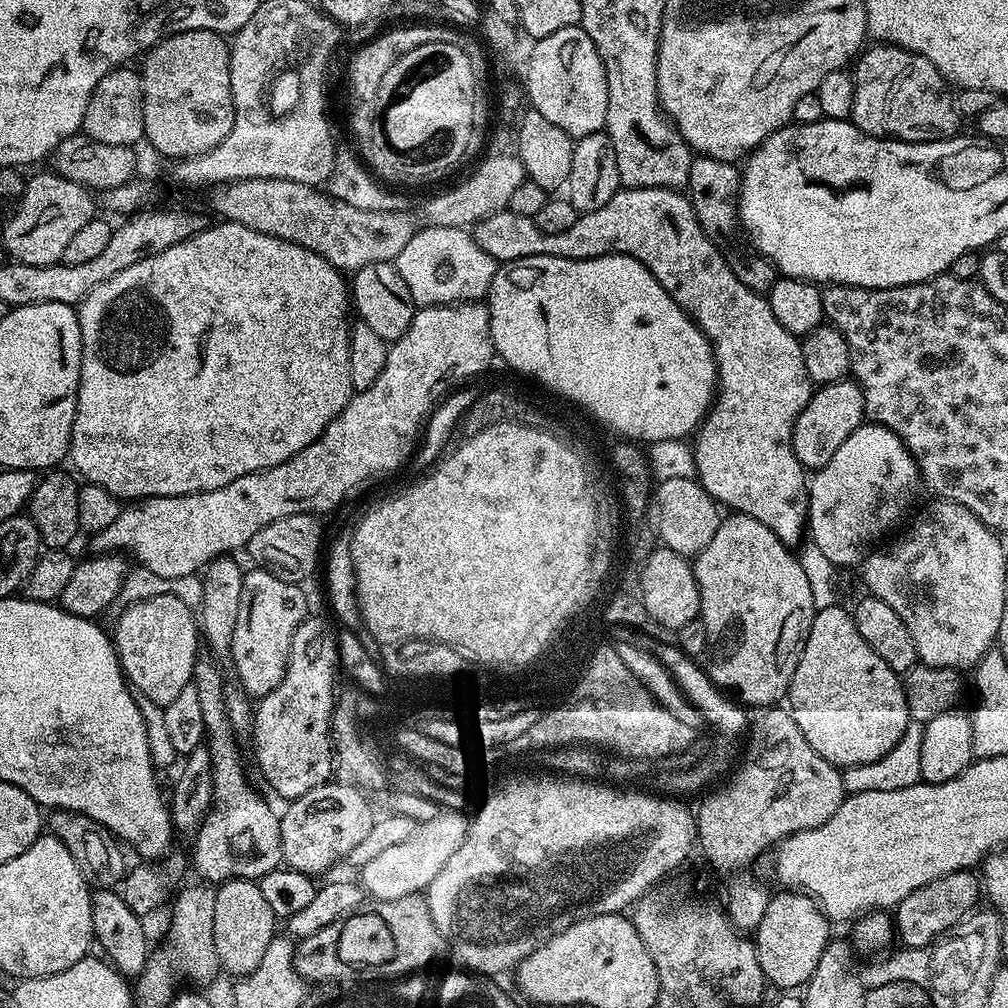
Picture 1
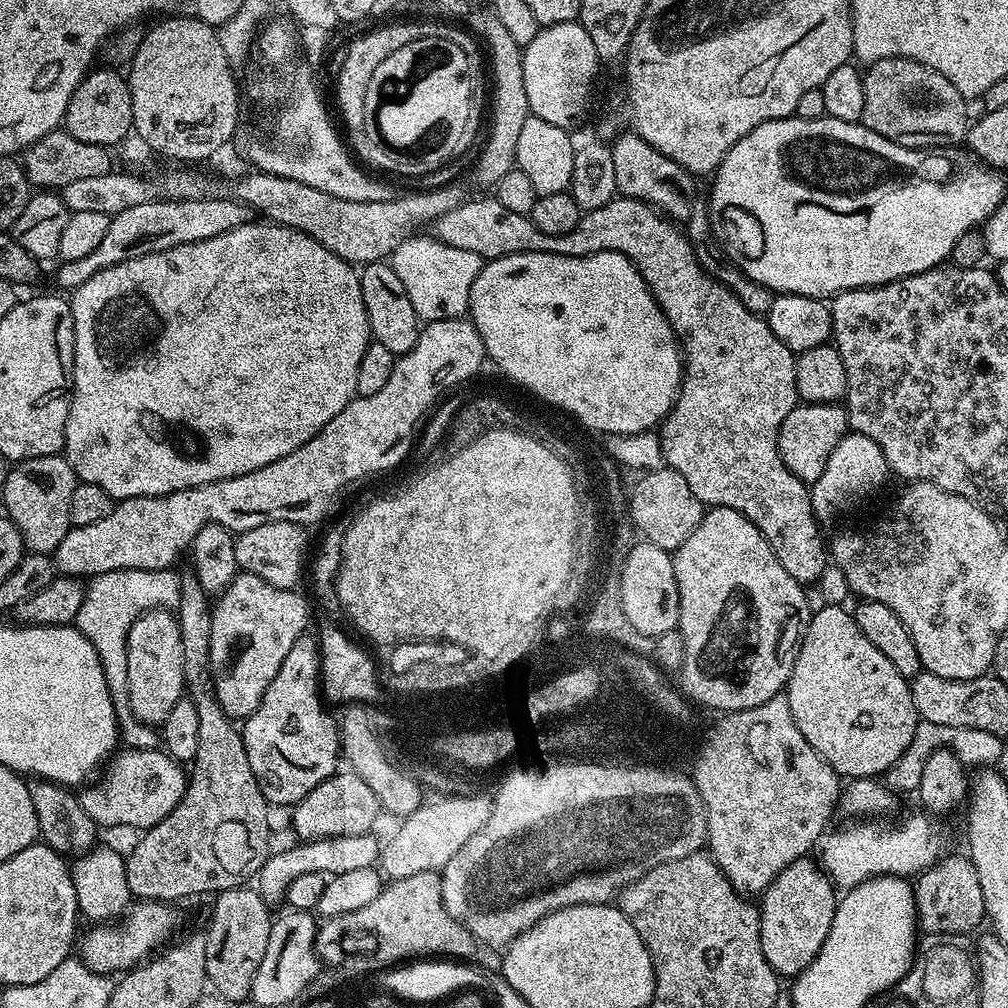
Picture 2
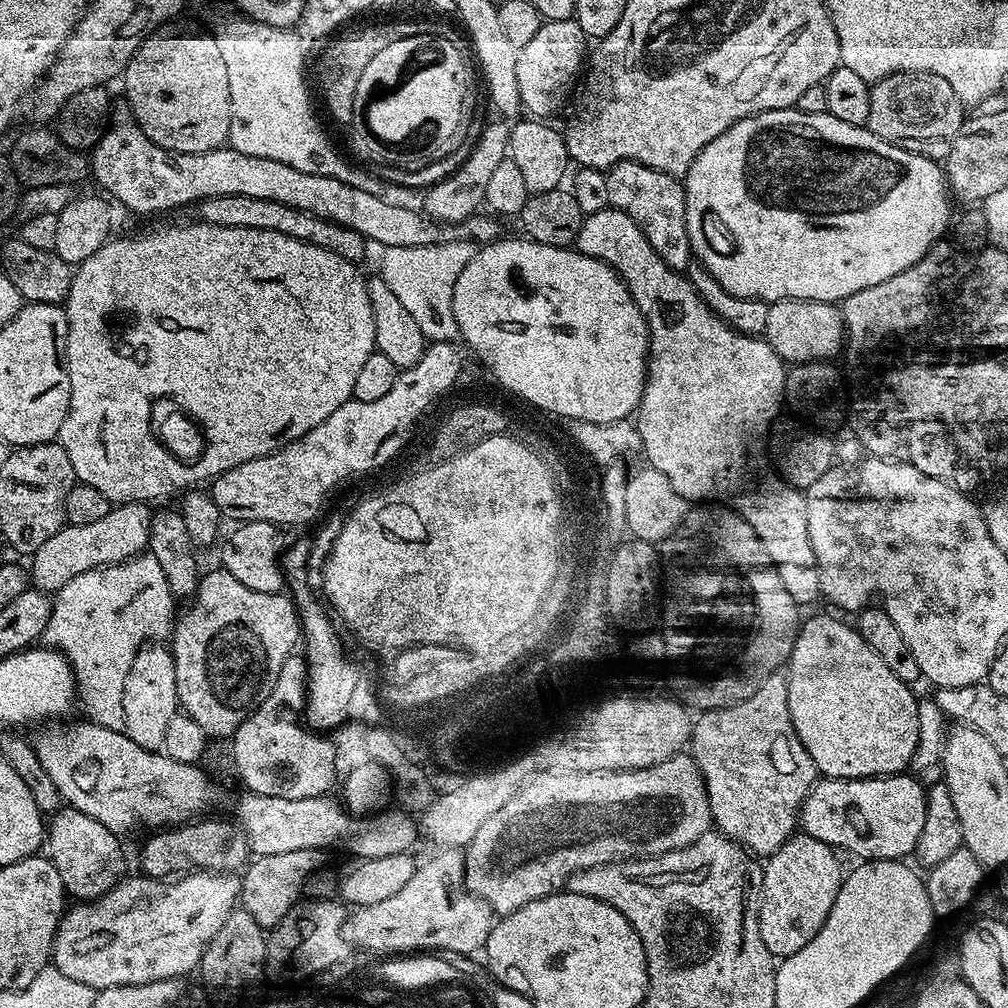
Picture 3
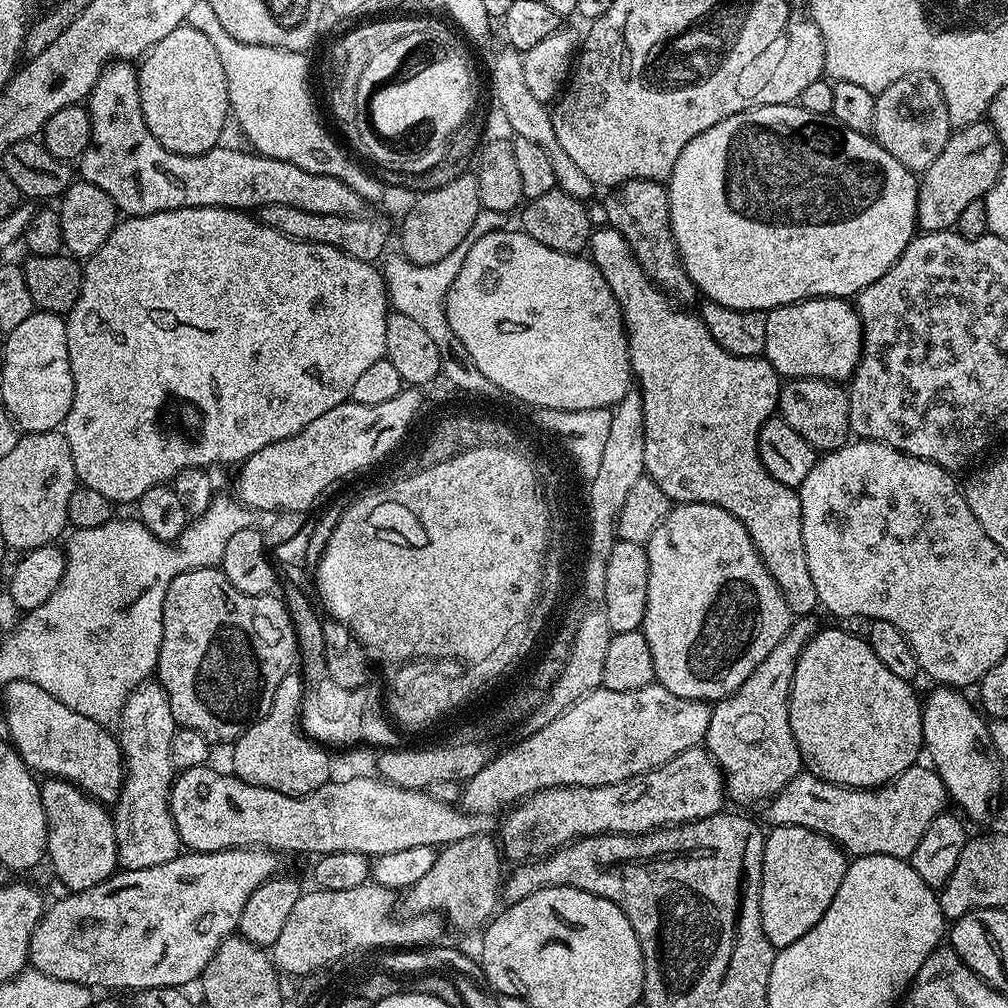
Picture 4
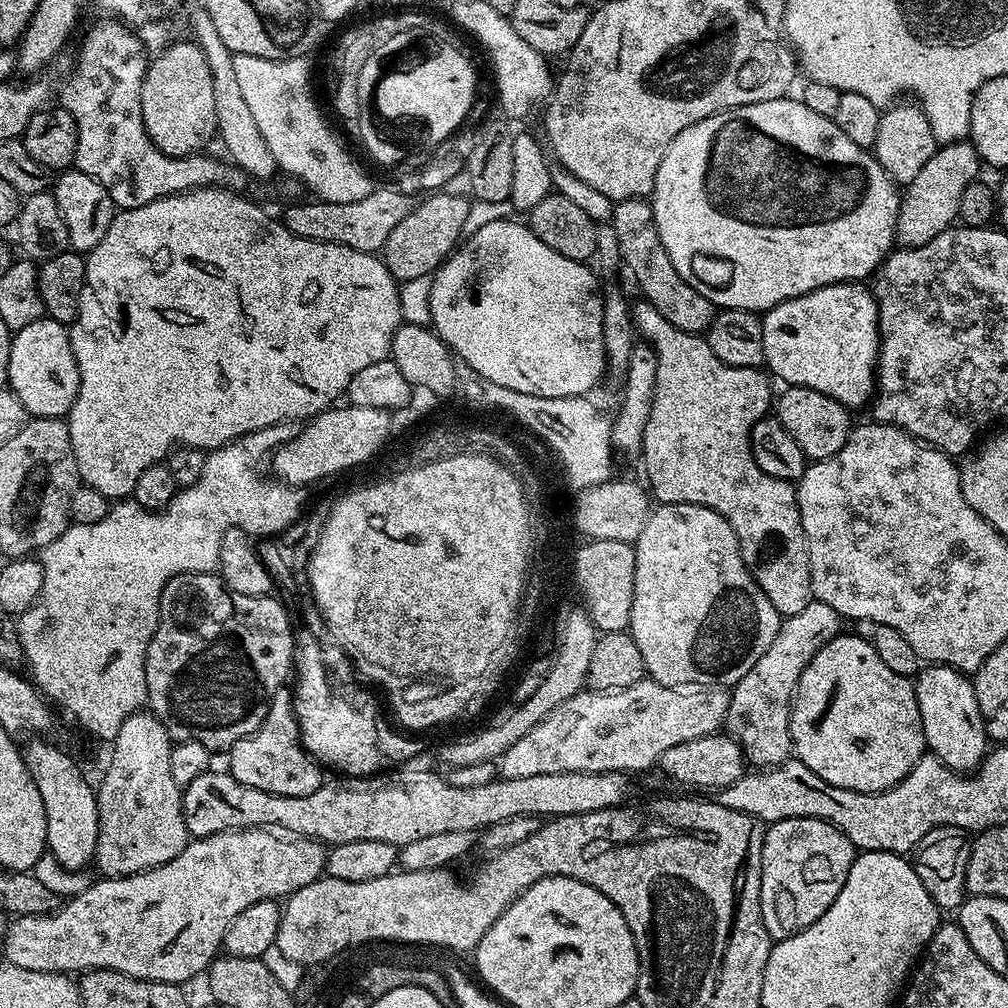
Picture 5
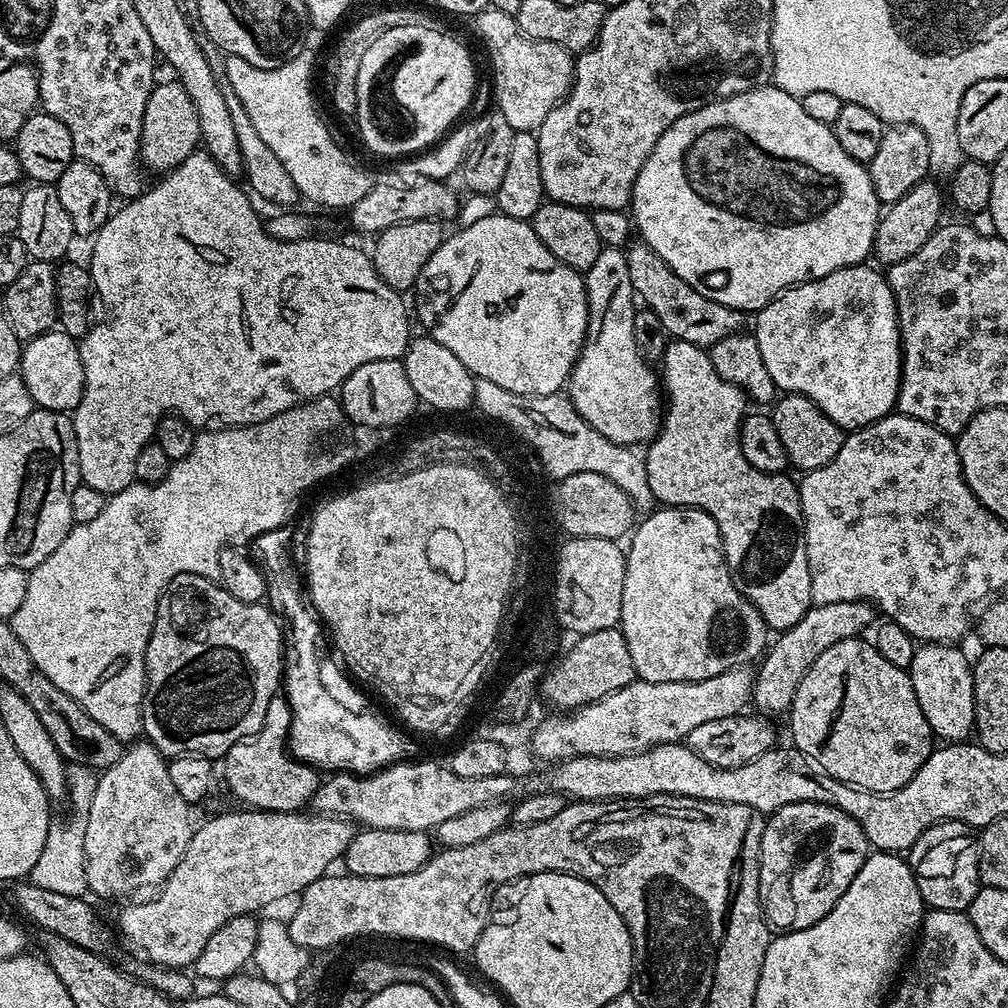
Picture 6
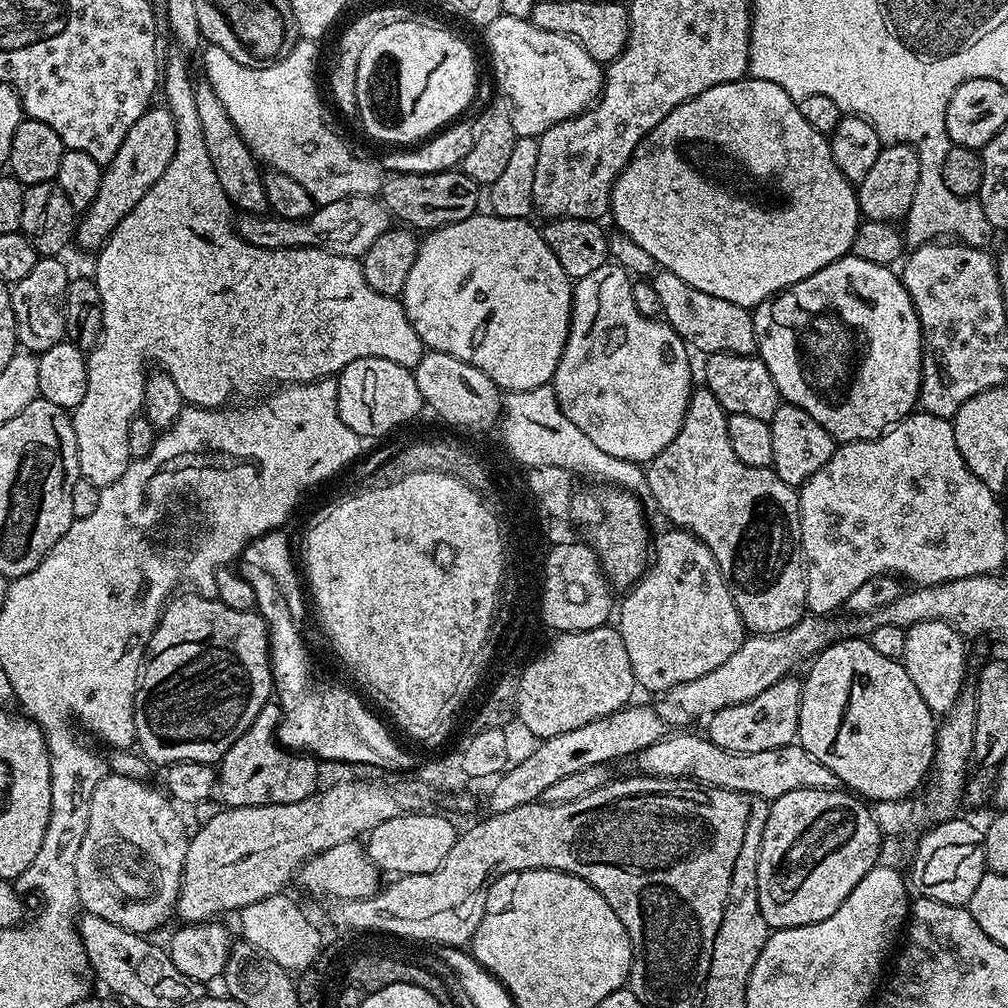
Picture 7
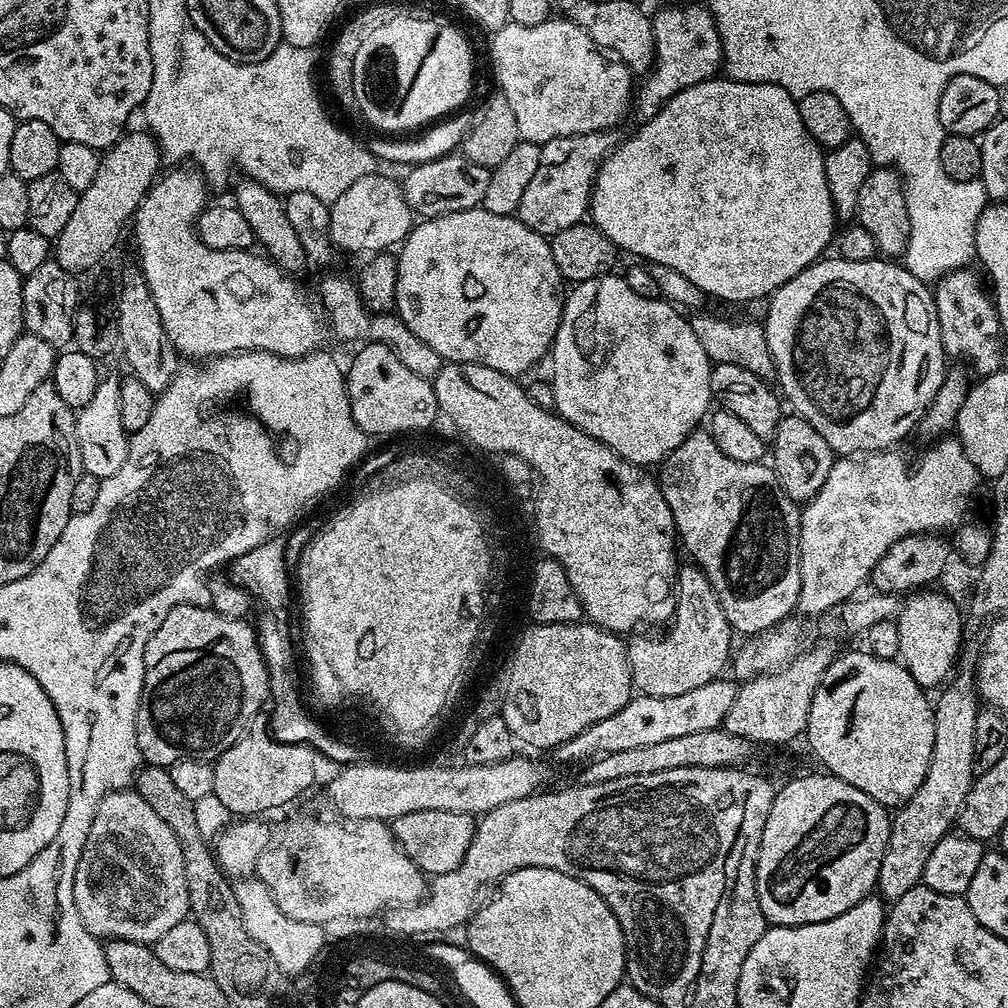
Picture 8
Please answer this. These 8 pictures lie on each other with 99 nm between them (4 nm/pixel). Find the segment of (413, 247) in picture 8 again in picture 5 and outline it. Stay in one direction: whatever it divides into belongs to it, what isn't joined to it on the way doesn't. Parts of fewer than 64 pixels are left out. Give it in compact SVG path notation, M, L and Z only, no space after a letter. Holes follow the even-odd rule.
M499 220L482 226L482 230L472 232L469 240L455 249L447 260L430 276L430 318L431 327L440 341L448 348L459 363L470 366L470 370L478 370L486 382L494 382L494 386L506 386L506 390L518 390L518 394L534 394L538 398L570 398L571 396L588 396L600 384L606 369L604 355L604 296L600 292L600 284L594 273L588 269L587 263L562 258L558 250L550 250L542 238L538 238L528 228L527 223L516 220Z

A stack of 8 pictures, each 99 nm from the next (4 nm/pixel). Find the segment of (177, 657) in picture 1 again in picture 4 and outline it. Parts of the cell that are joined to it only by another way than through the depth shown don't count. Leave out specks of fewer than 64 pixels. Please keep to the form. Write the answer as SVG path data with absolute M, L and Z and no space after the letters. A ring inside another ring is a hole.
M155 679L139 684L122 706L118 739L124 756L124 781L111 809L116 859L121 869L146 870L146 866L162 866L162 862L181 855L180 835L168 805L174 779L170 738L174 738L177 727L174 714L170 714L170 702Z

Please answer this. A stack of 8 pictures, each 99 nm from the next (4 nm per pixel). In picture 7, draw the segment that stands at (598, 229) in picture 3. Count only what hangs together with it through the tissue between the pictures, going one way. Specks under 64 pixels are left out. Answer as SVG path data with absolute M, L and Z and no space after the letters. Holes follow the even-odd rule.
M700 386L693 391L686 410L686 418L682 422L678 434L674 434L674 442L670 442L670 446L666 446L666 450L662 450L662 454L655 456L647 465L650 500L651 503L654 502L660 507L661 514L672 523L669 525L685 532L694 533L708 547L710 554L714 554L714 562L718 562L718 566L722 570L724 581L727 582L730 594L734 598L734 606L738 606L738 614L742 618L745 629L758 636L779 636L780 633L790 630L798 621L804 619L808 606L806 598L808 573L804 551L800 545L800 498L797 489L782 482L782 478L778 478L778 474L772 468L755 468L738 462L734 449L730 447L730 436L726 434L728 417L729 413L725 412L724 407L718 402L718 398L714 398L714 394L710 394L708 388Z

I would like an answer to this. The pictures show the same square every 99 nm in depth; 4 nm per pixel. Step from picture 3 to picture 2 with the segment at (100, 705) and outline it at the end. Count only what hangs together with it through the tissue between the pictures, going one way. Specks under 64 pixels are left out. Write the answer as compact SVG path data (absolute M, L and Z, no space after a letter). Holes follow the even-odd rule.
M114 570L91 577L84 589L84 601L76 615L74 626L98 650L102 670L106 674L106 686L116 684L116 692L128 692L122 688L126 678L126 654L130 626L143 612L154 608L175 610L180 601L180 576L172 570Z

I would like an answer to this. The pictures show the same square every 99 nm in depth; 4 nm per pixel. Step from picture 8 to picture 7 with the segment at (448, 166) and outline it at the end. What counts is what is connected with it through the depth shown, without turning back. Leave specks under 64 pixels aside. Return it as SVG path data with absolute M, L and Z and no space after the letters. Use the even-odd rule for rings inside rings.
M462 170L435 172L434 174L392 174L384 181L384 187L378 193L384 207L401 225L409 229L424 228L431 230L441 228L454 222L462 222L477 211L476 203L481 203L481 185L474 182Z

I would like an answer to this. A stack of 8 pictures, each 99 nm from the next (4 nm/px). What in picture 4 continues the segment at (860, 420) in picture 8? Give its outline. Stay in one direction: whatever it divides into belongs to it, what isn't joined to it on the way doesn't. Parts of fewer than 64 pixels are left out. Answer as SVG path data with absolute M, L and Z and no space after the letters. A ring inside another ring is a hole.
M817 296L810 300L800 300L797 304L771 309L766 315L766 346L763 357L774 366L781 378L801 376L837 382L847 381L858 366L860 348L863 345L860 316L847 299L839 296Z

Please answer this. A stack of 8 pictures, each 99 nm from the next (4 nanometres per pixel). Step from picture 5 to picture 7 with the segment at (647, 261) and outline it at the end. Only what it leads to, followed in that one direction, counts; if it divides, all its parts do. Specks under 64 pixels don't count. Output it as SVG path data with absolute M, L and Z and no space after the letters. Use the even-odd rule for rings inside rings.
M657 271L651 281L654 290L658 290L658 299L662 301L663 319L683 338L689 349L696 351L697 348L703 354L729 352L739 356L757 355L754 322L749 309L726 302L726 298L714 298L714 294L694 290L694 286L682 282L682 278L672 272Z

